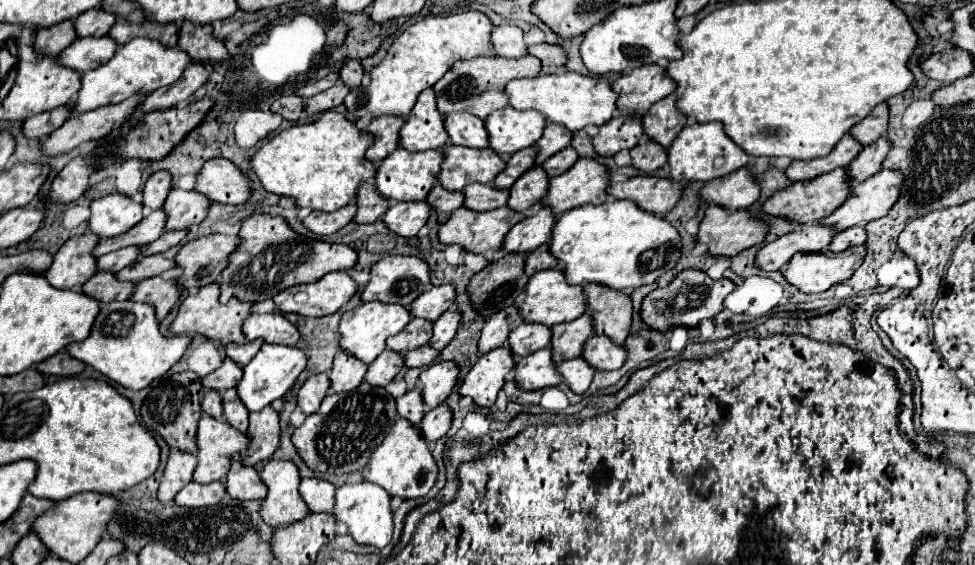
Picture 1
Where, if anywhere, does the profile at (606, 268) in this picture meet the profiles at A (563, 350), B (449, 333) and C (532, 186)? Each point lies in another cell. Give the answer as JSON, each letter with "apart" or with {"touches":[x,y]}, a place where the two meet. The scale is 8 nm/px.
{"A":"apart","B":"apart","C":"apart"}

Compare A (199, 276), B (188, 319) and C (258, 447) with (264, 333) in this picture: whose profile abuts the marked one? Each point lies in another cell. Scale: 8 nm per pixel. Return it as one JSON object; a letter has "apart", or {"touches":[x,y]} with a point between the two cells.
{"A":"apart","B":{"touches":[242,327]},"C":"apart"}

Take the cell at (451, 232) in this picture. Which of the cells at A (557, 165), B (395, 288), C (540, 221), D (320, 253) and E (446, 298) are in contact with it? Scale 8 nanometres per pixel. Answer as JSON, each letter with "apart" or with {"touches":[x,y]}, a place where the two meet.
{"A":"apart","B":"apart","C":{"touches":[508,232]},"D":"apart","E":"apart"}

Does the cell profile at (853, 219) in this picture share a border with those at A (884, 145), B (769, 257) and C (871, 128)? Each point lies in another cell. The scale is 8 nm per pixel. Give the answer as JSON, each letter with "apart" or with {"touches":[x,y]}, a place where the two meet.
{"A":{"touches":[867,178]},"B":{"touches":[829,225]},"C":"apart"}

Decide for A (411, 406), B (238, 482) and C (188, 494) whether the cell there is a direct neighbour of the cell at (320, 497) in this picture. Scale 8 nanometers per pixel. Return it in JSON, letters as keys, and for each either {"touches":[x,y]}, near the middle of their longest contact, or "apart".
{"A":"apart","B":"apart","C":"apart"}

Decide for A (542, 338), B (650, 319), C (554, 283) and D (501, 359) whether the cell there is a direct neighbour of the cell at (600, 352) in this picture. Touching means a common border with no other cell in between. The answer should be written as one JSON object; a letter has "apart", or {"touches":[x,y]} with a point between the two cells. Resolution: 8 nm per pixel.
{"A":"apart","B":"apart","C":"apart","D":"apart"}

